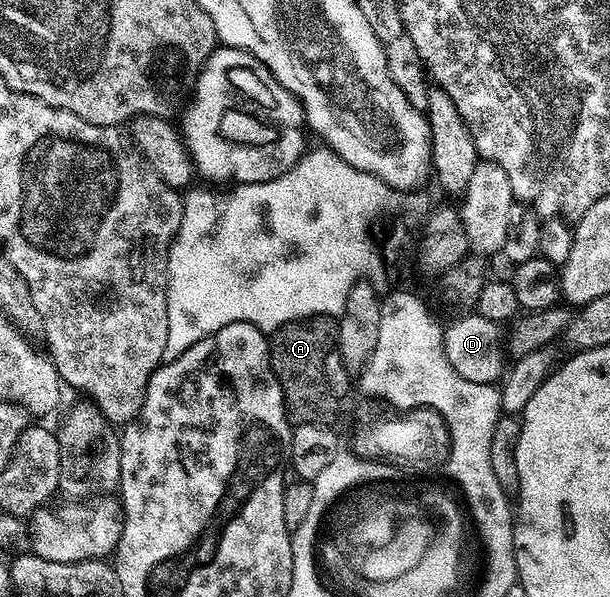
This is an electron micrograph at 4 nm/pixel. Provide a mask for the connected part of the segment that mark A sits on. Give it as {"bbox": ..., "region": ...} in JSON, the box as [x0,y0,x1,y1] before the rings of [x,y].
{"bbox":[270,317,340,427],"region":[[[303,317],[299,321],[285,323],[270,334],[271,370],[275,372],[275,378],[283,392],[283,405],[287,409],[287,419],[292,426],[317,424],[331,427],[335,425],[335,416],[339,413],[340,402],[333,395],[325,379],[325,359],[336,348],[338,335],[339,326],[336,318],[333,317]]]}

